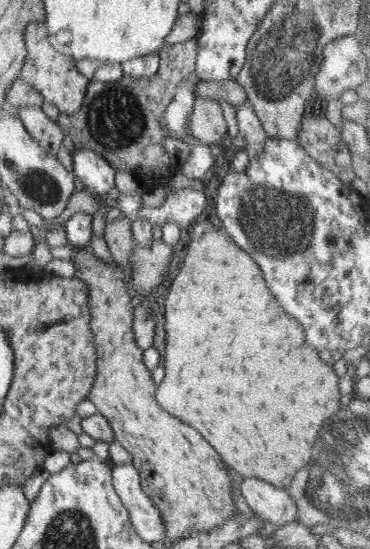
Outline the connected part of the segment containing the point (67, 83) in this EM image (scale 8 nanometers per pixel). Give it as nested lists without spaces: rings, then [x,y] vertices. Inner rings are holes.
[[[30,22],[24,32],[26,58],[19,78],[35,87],[43,96],[43,100],[57,106],[61,112],[77,113],[83,104],[83,99],[91,82],[83,76],[76,67],[76,61],[56,51],[49,42],[46,23]]]

